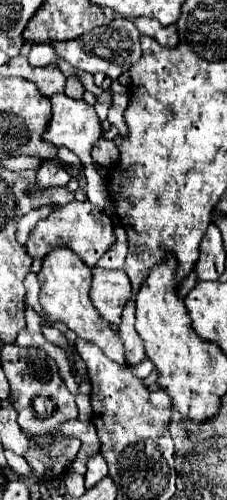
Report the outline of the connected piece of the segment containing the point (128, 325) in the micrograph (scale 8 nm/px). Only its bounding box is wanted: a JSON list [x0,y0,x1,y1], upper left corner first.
[120,295,146,367]

